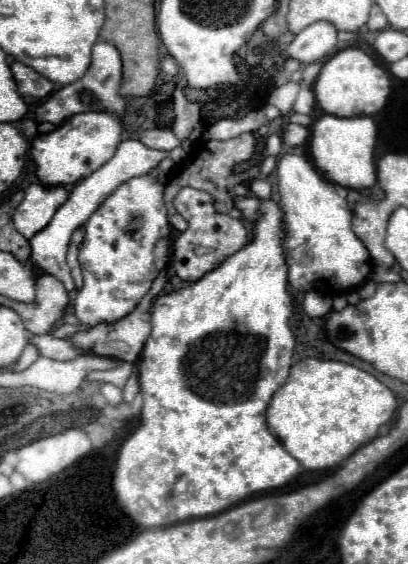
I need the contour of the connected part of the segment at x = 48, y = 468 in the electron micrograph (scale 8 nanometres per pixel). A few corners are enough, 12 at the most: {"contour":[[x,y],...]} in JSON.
{"contour":[[79,428],[17,450],[17,466],[39,484],[91,450]]}

